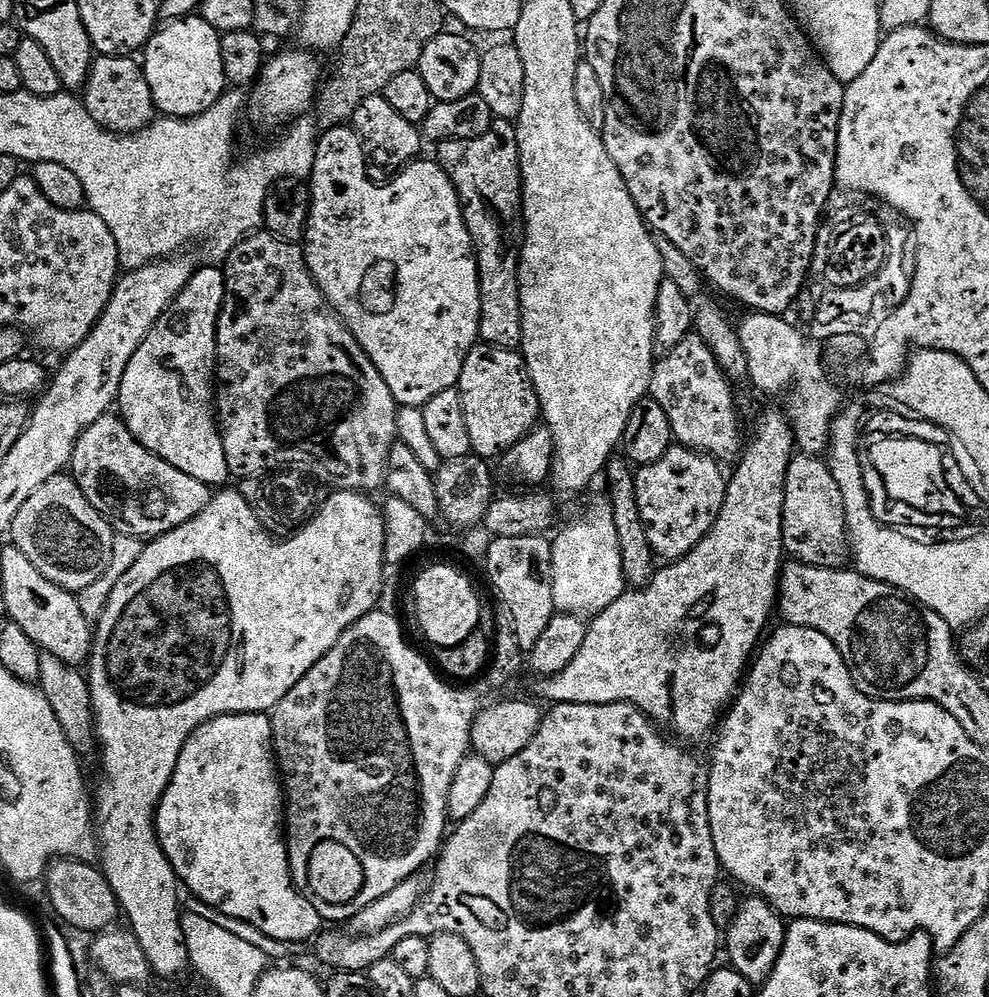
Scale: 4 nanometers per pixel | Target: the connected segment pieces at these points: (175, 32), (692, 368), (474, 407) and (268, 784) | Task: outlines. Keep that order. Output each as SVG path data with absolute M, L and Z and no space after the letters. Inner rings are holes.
M199 14L172 18L168 24L157 27L148 37L148 43L142 49L142 67L144 77L150 86L152 102L157 113L168 118L187 118L205 112L217 103L226 91L226 81L222 70L222 48L220 46L221 33L210 26Z
M695 334L682 338L674 350L663 353L652 370L650 396L666 412L675 443L705 456L735 457L741 451L740 412L736 409L736 396L732 391L732 381L718 366L702 338Z
M483 342L468 352L466 362L462 366L459 382L460 397L466 430L470 434L472 452L481 458L503 457L509 448L514 447L519 440L533 431L532 419L538 416L538 401L536 390L529 383L528 369L524 366L524 357L519 351L511 348L496 348Z
M232 712L229 716L216 716L206 721L188 735L188 740L180 747L180 756L177 758L176 769L172 772L172 780L168 783L168 789L165 790L160 803L154 809L154 823L156 838L160 842L161 850L164 851L164 857L176 871L177 881L183 887L185 884L192 891L191 895L195 899L218 910L223 916L246 922L253 933L261 932L262 935L269 936L270 939L277 940L280 944L300 944L303 940L315 941L325 927L326 921L292 885L292 874L288 871L288 846L282 835L282 813L285 808L286 801L282 795L282 784L278 779L278 765L274 759L271 719L263 712Z

